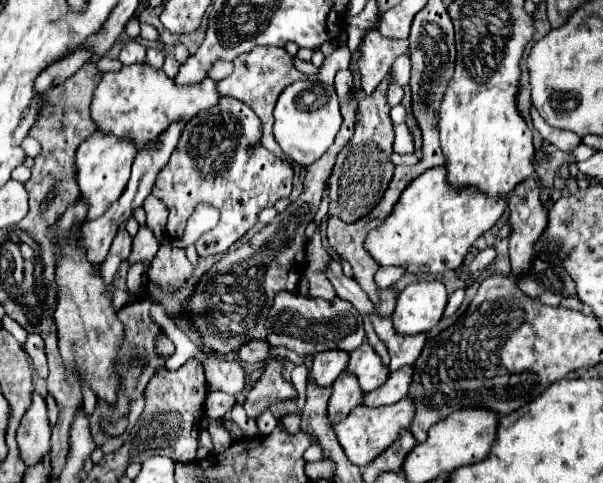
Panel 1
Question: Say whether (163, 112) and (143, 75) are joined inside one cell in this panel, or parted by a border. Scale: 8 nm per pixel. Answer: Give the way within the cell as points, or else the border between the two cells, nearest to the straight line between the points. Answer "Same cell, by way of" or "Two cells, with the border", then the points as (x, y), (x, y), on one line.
Same cell, by way of (160, 92)

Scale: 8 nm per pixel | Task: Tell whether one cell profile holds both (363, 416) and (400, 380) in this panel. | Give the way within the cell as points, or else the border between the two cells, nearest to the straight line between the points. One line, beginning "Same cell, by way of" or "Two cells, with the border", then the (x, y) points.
Two cells, with the border (364, 404), (366, 406), (371, 407), (392, 405), (393, 403), (397, 403), (397, 401), (403, 399), (403, 397), (406, 397), (408, 394)

